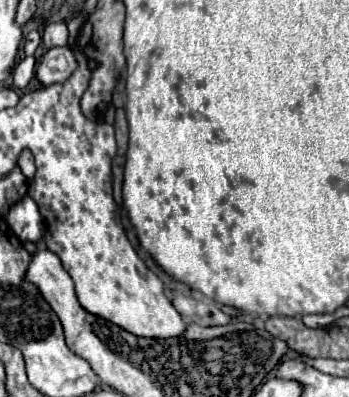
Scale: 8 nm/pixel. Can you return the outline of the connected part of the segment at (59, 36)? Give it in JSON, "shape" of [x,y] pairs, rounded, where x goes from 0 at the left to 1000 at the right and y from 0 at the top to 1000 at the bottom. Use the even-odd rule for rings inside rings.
{"shape":[[[183,53],[126,63],[126,73],[120,73],[120,113],[132,123],[189,113],[189,108],[195,108],[195,73],[189,73]]]}

